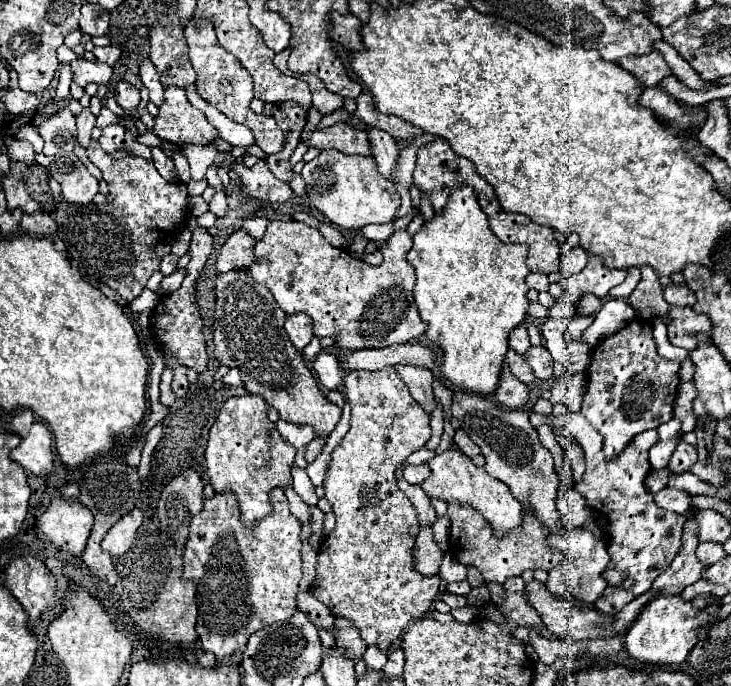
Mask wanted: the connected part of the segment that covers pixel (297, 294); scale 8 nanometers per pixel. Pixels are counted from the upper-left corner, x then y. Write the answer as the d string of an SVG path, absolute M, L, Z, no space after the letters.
M274 220L268 226L264 238L256 242L254 256L260 260L256 260L256 264L248 272L256 282L264 282L274 292L280 308L284 308L286 314L306 312L312 318L316 336L332 334L336 338L336 346L344 350L386 348L390 344L406 344L418 340L418 336L426 332L426 322L418 316L412 294L416 274L412 264L406 260L406 252L410 248L412 236L406 230L396 230L382 246L384 262L380 266L370 266L364 260L352 258L348 250L334 248L318 230L306 226L304 222Z

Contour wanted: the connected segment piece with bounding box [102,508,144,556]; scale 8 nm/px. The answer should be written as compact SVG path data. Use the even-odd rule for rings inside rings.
M134 508L132 512L128 512L126 516L122 516L106 534L106 538L102 540L102 548L110 554L110 556L122 556L130 550L138 528L144 522L144 514L140 508Z

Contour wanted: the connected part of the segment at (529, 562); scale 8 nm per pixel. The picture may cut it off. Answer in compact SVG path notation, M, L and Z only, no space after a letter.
M448 504L450 554L466 566L468 564L476 566L482 572L484 582L504 584L506 578L520 576L528 568L532 568L532 570L536 570L536 568L552 570L554 566L558 566L562 562L562 552L548 546L546 528L542 528L542 524L538 524L538 520L534 520L534 514L530 512L530 508L524 506L522 512L524 512L522 524L518 528L514 528L514 532L506 534L504 538L496 538L492 534L492 528L486 524L486 520L482 520L480 512L474 512L468 504L464 504L464 506Z

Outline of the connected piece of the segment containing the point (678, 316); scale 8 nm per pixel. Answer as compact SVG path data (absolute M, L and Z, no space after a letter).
M670 308L668 310L668 340L674 346L692 350L696 348L696 334L710 334L710 320L708 316L696 314L692 308Z

